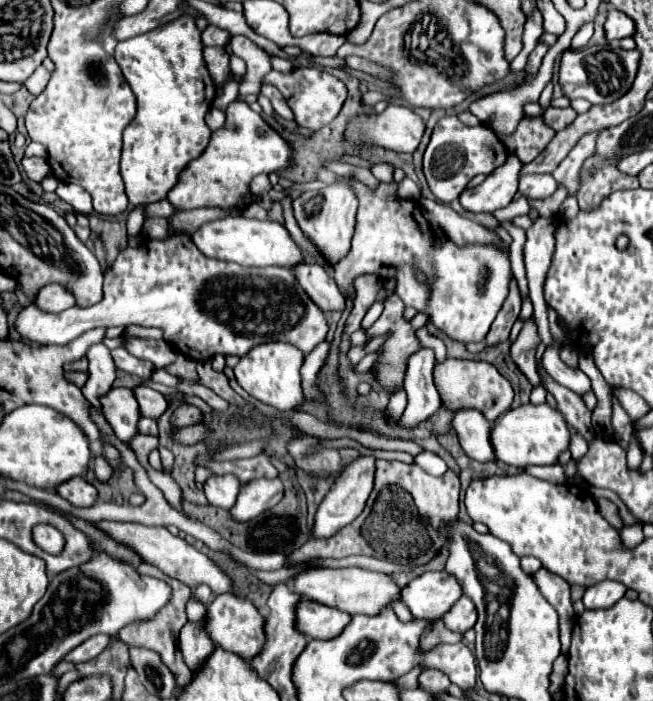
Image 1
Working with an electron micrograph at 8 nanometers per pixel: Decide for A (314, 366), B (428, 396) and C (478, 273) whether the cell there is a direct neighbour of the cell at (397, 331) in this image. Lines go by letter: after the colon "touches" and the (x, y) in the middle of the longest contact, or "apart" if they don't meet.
A: apart
B: touches (407, 365)
C: touches (401, 299)

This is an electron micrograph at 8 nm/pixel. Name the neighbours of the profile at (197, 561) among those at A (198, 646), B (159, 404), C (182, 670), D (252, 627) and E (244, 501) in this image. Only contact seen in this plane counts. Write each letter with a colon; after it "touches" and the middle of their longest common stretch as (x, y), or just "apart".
A: apart
B: apart
C: touches (168, 575)
D: touches (222, 593)
E: apart

